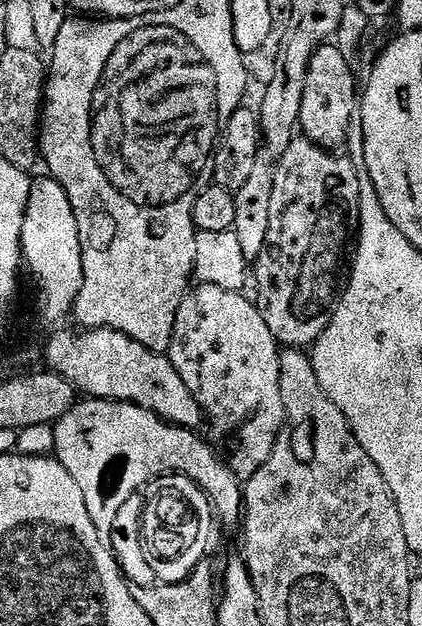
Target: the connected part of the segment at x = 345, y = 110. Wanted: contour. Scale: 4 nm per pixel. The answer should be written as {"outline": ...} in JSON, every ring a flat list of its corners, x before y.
{"outline":[[321,44,316,48,307,67,300,105,298,127,306,137,321,141,347,137,348,126,354,123,358,111,358,83,356,87,351,67,351,62,335,44]]}

